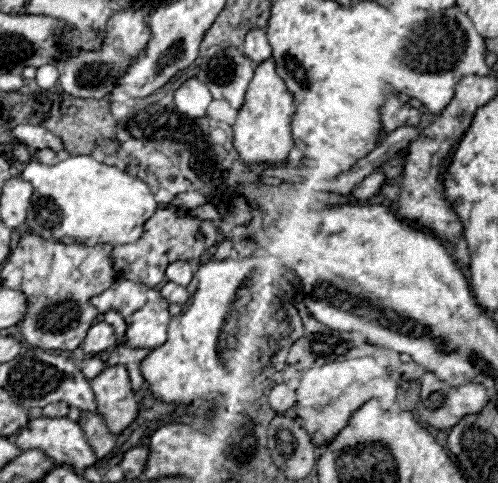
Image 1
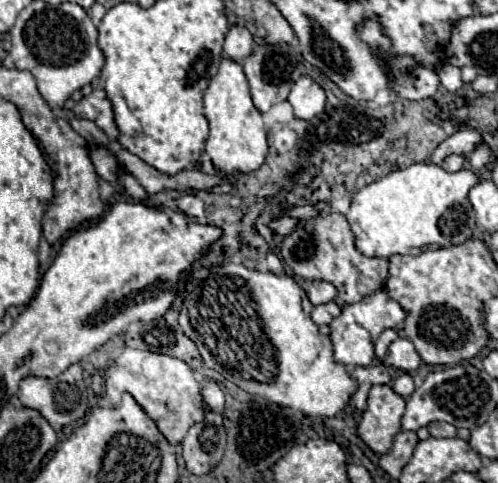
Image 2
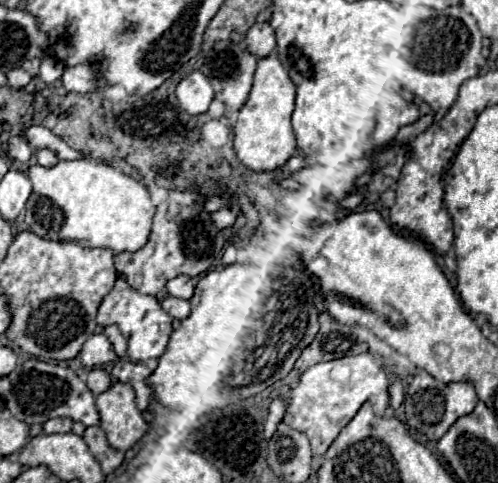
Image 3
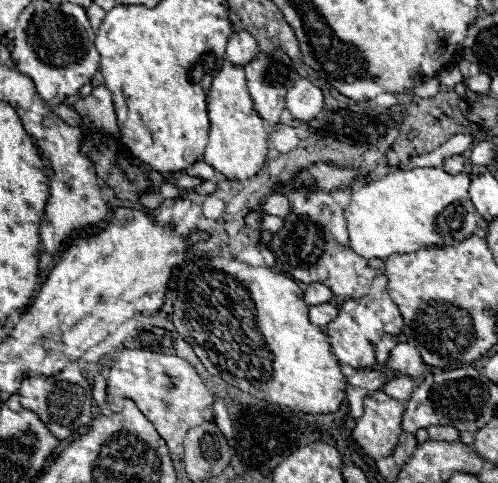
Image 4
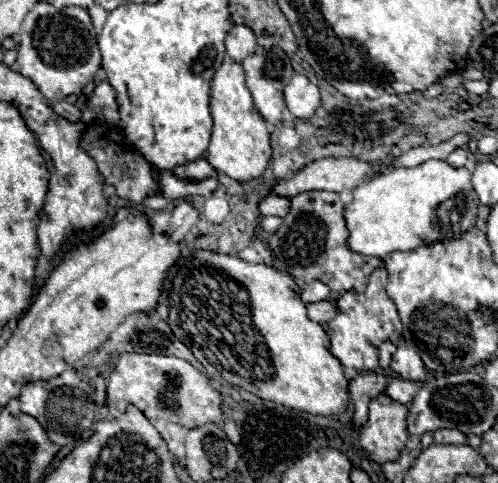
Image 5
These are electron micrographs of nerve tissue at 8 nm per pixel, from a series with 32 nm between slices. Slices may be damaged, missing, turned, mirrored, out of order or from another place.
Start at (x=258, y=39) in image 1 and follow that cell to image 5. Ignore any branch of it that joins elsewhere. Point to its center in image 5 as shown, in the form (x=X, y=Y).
(x=240, y=41)

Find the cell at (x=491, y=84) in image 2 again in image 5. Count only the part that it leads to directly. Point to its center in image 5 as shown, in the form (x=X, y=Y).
(x=476, y=88)

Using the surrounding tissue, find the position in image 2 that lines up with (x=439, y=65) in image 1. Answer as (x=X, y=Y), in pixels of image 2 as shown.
(x=51, y=58)

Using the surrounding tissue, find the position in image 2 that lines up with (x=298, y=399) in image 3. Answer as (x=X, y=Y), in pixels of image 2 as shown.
(x=196, y=393)

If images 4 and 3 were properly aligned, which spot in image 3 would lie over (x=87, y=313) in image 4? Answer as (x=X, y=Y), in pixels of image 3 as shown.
(x=407, y=319)

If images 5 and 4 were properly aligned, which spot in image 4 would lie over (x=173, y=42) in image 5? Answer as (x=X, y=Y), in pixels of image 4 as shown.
(x=172, y=47)

